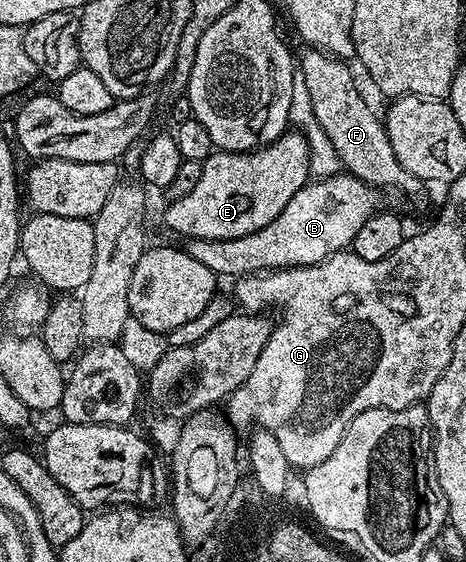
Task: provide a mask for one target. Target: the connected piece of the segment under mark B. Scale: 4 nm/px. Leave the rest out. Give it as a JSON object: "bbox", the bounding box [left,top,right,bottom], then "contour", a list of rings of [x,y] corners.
{"bbox":[183,172,382,280],"contour":[[[338,172],[330,178],[318,178],[305,183],[291,200],[287,208],[271,220],[259,232],[239,236],[231,240],[203,240],[191,238],[183,248],[199,264],[211,268],[211,272],[222,279],[236,280],[246,274],[260,274],[270,270],[290,270],[292,266],[319,264],[341,250],[352,247],[355,232],[367,224],[367,220],[378,209],[382,191],[369,186],[354,174]]]}

